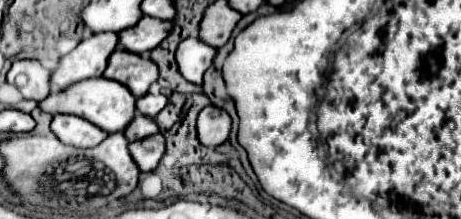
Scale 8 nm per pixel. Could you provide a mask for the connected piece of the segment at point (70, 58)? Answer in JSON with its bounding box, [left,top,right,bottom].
[50,33,118,93]

